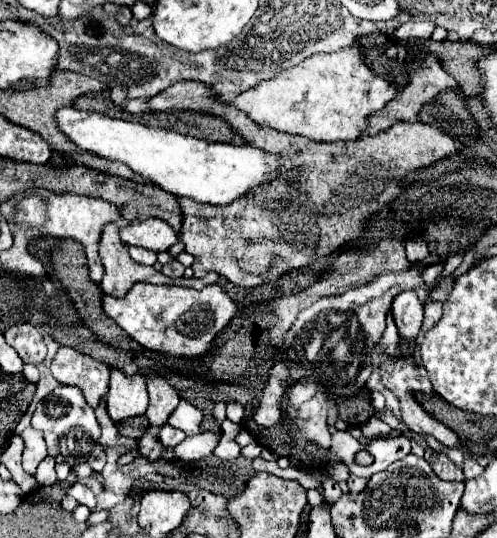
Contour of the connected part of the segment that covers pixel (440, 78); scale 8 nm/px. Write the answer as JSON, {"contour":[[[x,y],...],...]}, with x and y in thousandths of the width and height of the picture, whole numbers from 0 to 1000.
{"contour":[[[861,102],[861,106],[853,110],[853,117],[845,121],[845,128],[837,128],[837,132],[825,136],[821,154],[813,158],[809,169],[801,169],[801,177],[793,180],[793,188],[785,188],[769,206],[761,206],[761,210],[753,210],[753,217],[744,217],[740,240],[736,240],[736,247],[728,247],[728,251],[753,251],[753,247],[777,243],[777,240],[785,240],[789,232],[797,232],[797,229],[805,229],[805,225],[813,225],[813,229],[833,229],[833,225],[841,225],[841,210],[845,210],[849,195],[873,188],[885,173],[893,173],[893,169],[901,169],[901,165],[922,165],[922,151],[893,132],[893,125],[889,125],[889,117],[885,117],[881,106]]]}

